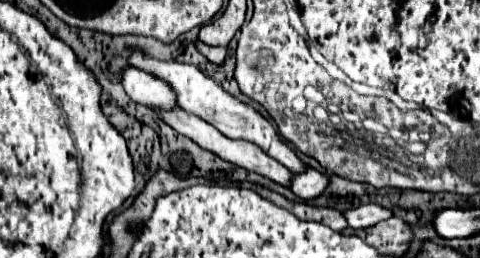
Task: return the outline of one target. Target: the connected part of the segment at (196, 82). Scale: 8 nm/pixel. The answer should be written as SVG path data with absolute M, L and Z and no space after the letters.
M134 49L134 53L128 57L128 65L130 67L136 67L136 69L142 69L142 71L146 71L146 73L162 79L162 81L166 81L170 87L174 87L176 101L178 101L178 105L184 111L202 117L206 123L214 125L226 137L230 137L230 139L244 139L244 141L250 141L254 145L258 145L264 153L268 153L272 159L280 161L292 173L304 173L306 171L306 163L302 163L296 157L296 153L280 139L280 135L276 133L276 129L272 127L272 123L266 117L262 117L250 105L234 99L216 81L212 81L210 77L206 77L196 65L180 63L180 61L174 61L174 59L162 61L162 59L156 59L156 57L146 55L142 49Z

